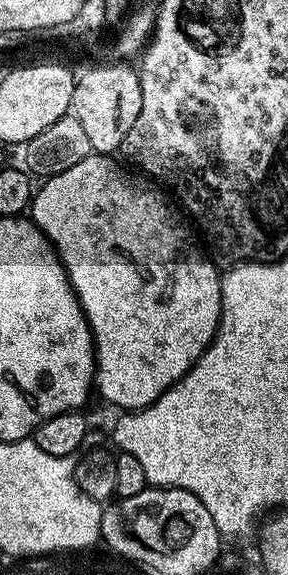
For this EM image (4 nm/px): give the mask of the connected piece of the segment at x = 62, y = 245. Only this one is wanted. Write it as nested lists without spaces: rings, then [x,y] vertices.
[[[92,155],[81,159],[69,171],[61,171],[61,175],[53,175],[38,186],[37,192],[31,198],[29,210],[30,220],[46,235],[48,241],[58,253],[63,262],[67,277],[71,281],[73,291],[79,300],[79,306],[83,308],[83,314],[91,328],[91,338],[95,340],[95,380],[93,382],[97,393],[100,393],[111,405],[116,405],[119,411],[134,411],[145,409],[161,396],[171,385],[176,385],[197,363],[199,356],[211,346],[215,332],[219,330],[219,316],[223,310],[221,299],[221,273],[215,270],[215,265],[199,250],[197,242],[191,238],[187,225],[183,222],[184,214],[178,208],[174,209],[157,190],[154,184],[146,180],[138,181],[130,177],[121,166],[115,162],[116,158],[111,155]]]

